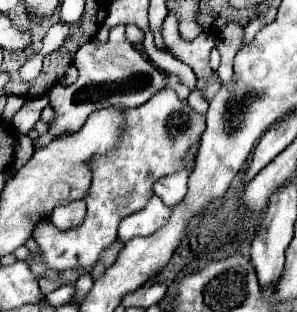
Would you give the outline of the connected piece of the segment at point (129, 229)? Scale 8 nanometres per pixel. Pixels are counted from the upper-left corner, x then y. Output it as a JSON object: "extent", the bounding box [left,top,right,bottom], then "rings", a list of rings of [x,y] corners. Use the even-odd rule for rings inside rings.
{"extent":[117,196,171,244],"rings":[[[153,196],[141,212],[135,212],[135,214],[127,216],[119,224],[117,238],[119,238],[121,244],[127,244],[129,240],[133,240],[137,236],[151,236],[163,224],[167,224],[169,216],[171,216],[171,208],[161,204],[161,200],[157,196]]]}

